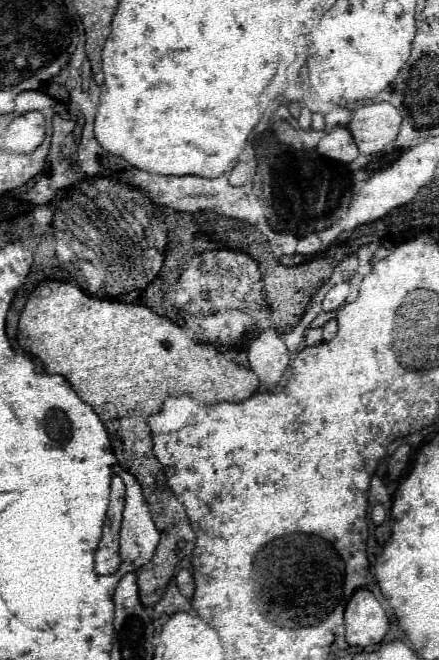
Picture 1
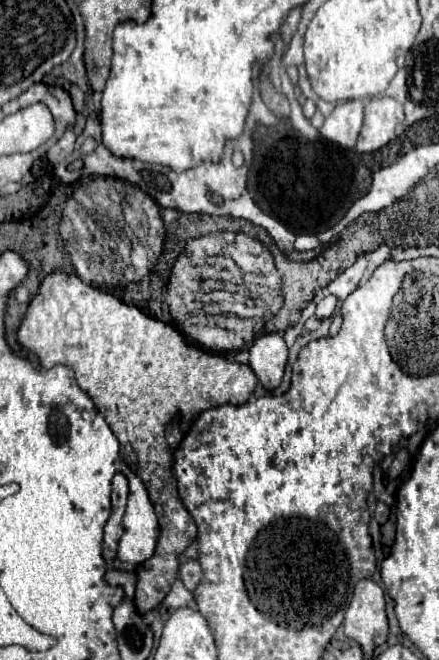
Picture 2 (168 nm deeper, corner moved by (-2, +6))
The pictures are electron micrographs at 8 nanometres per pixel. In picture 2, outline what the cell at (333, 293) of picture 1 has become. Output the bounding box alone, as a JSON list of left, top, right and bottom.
[315,295,337,319]

